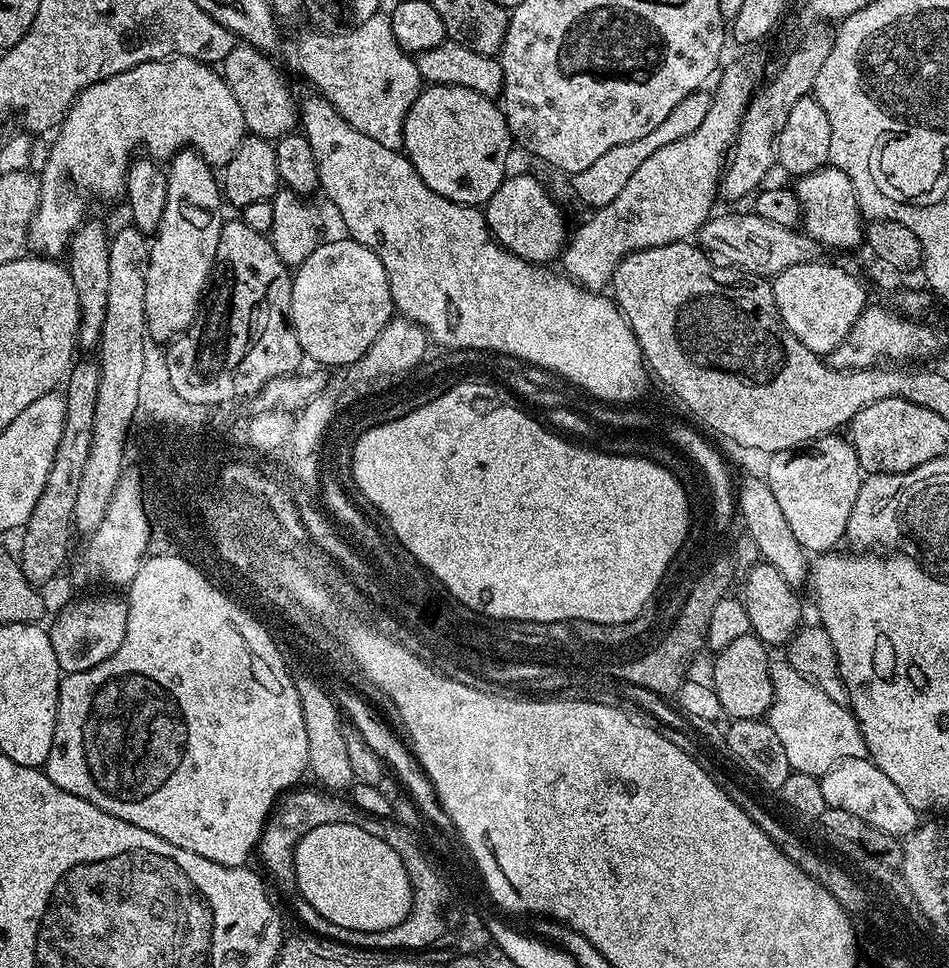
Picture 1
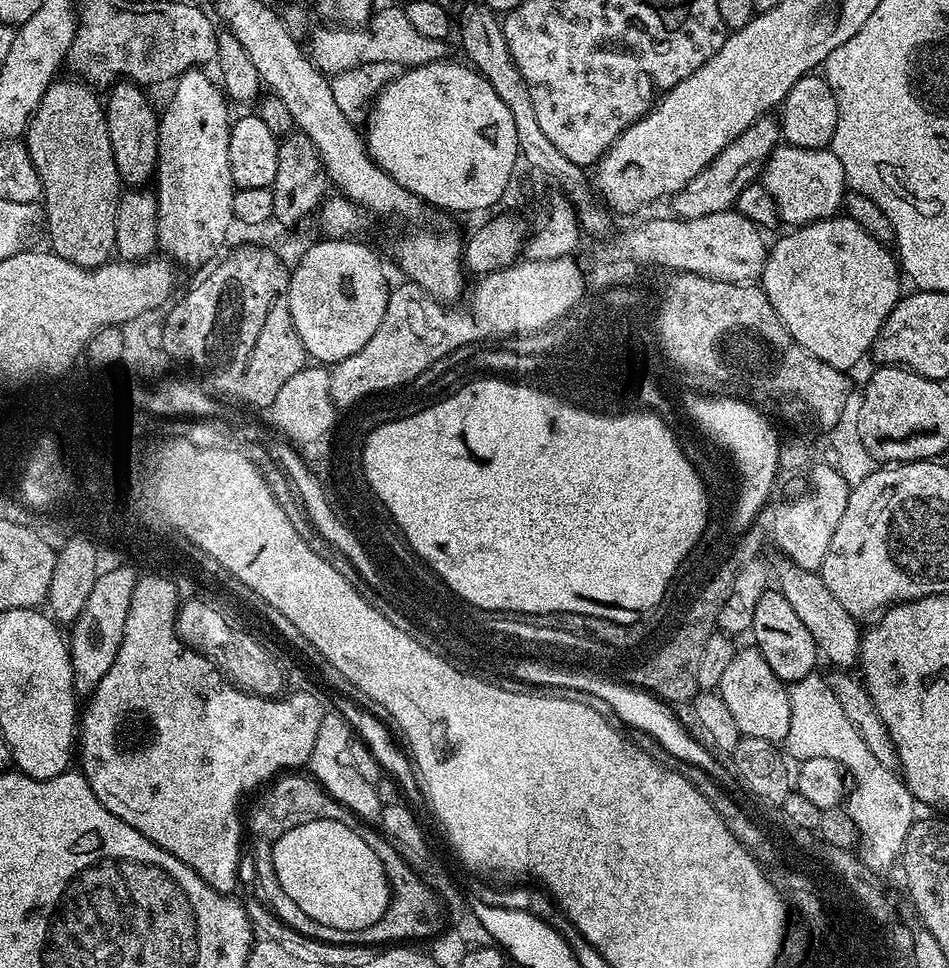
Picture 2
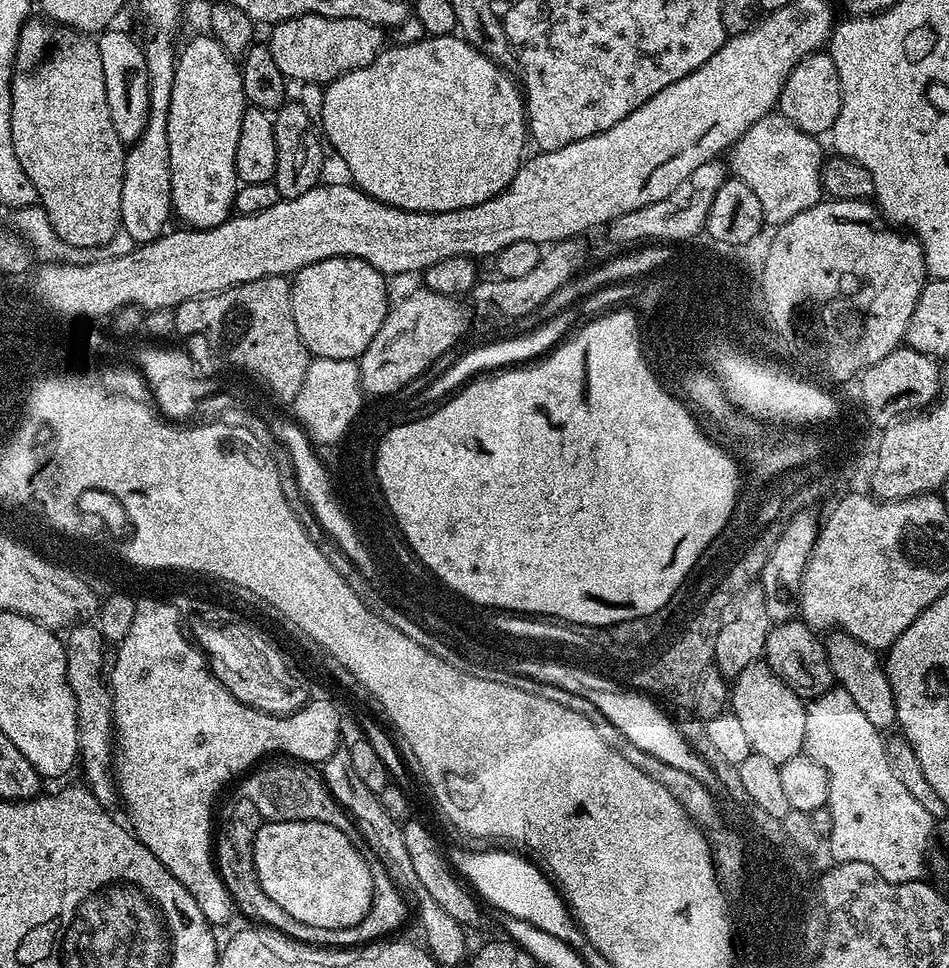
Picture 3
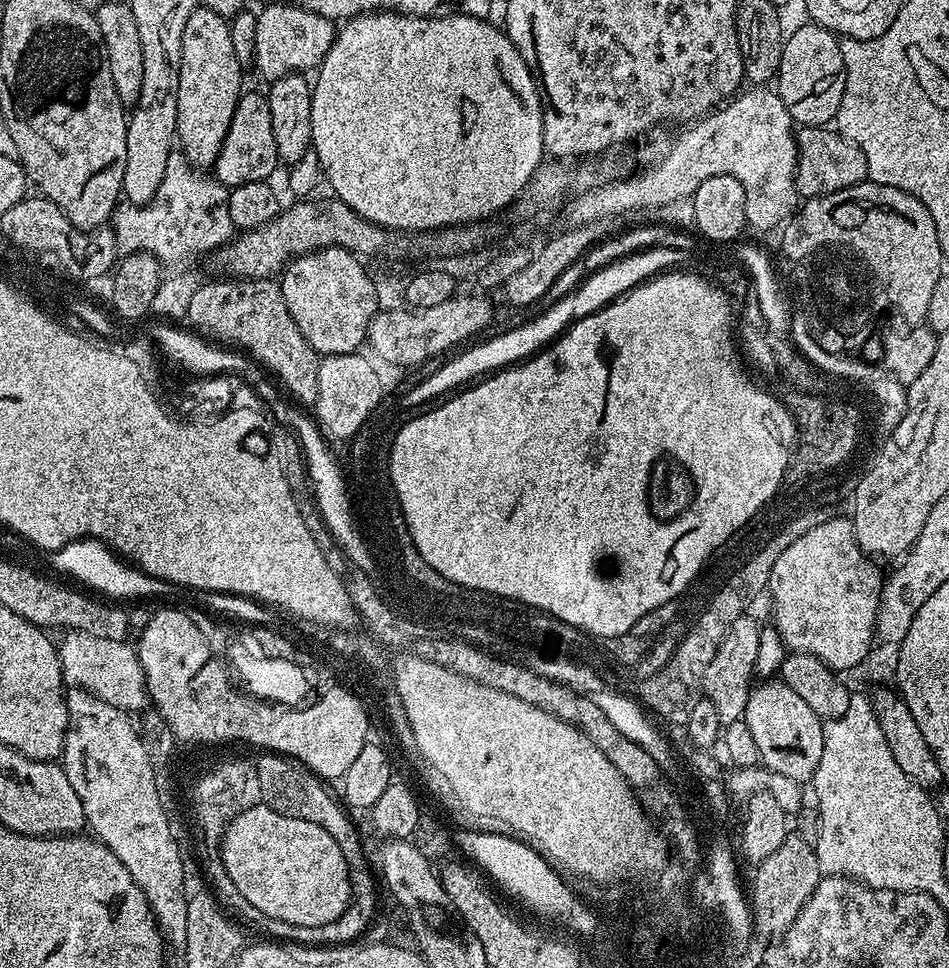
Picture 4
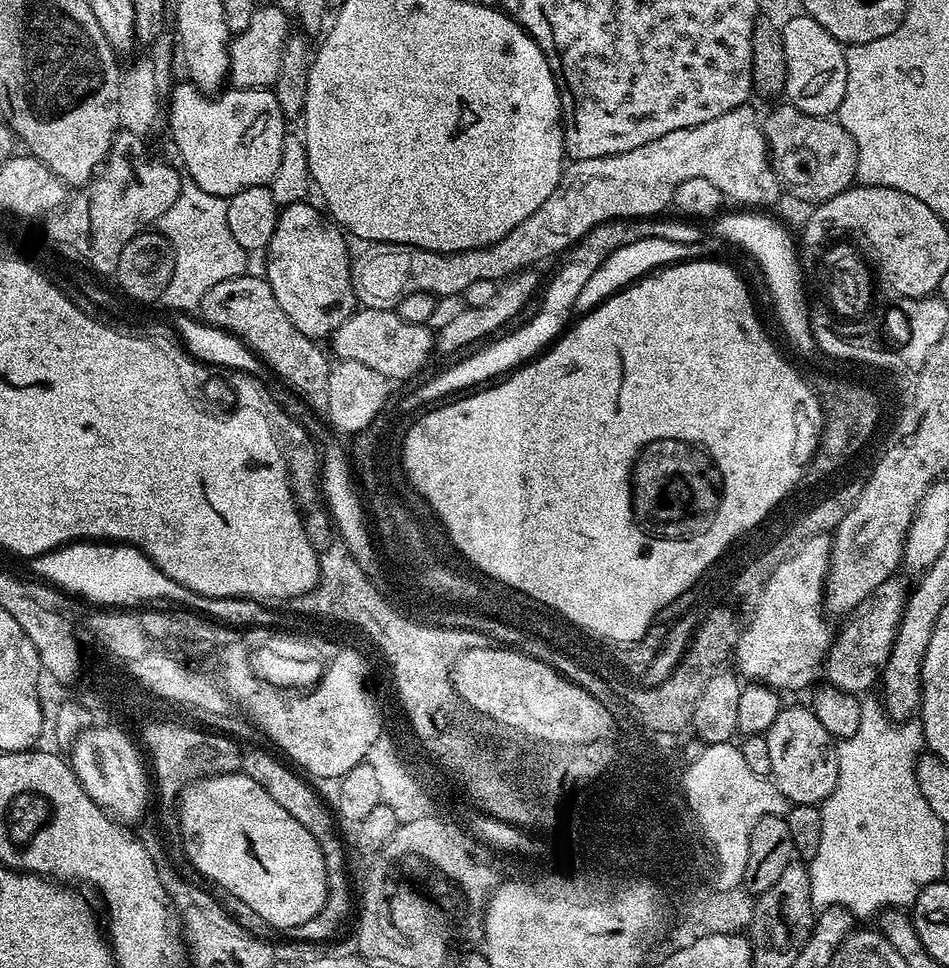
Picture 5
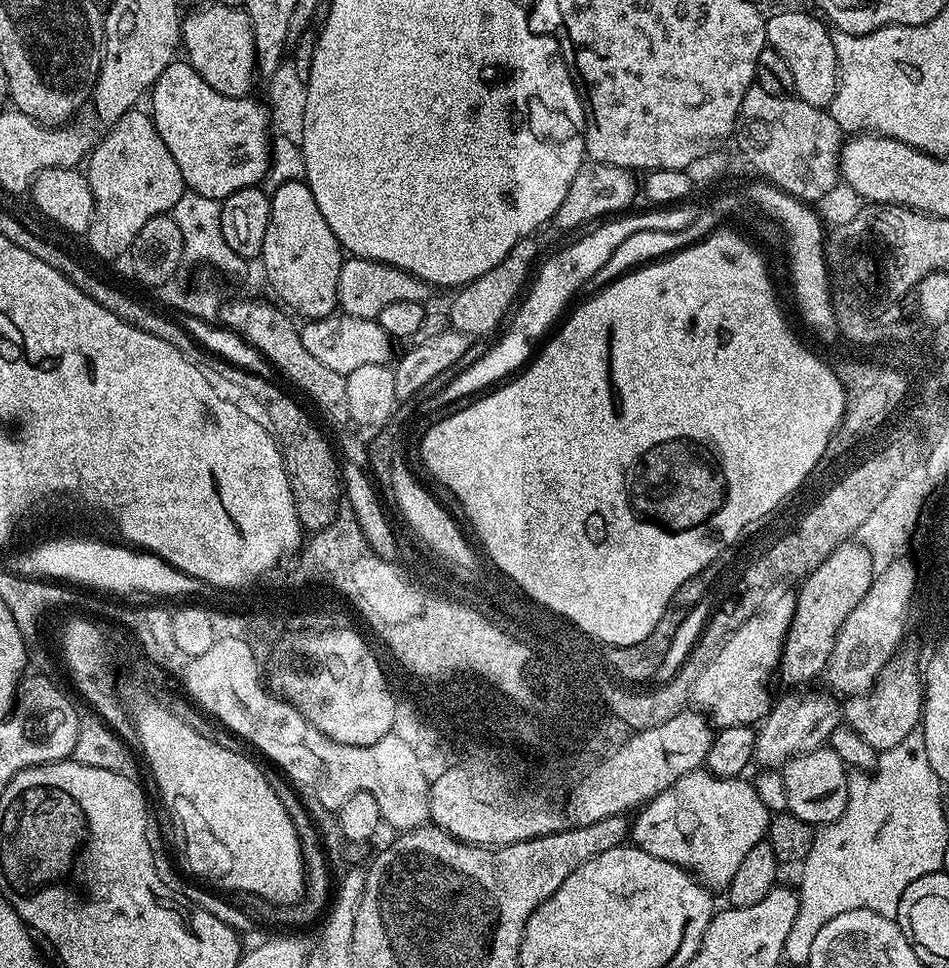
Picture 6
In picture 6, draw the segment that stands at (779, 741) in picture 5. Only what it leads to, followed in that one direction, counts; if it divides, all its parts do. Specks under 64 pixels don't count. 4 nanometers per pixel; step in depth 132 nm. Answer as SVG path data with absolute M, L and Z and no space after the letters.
M831 746L816 748L813 752L804 752L800 756L783 765L784 781L786 782L786 798L788 811L813 826L832 824L842 818L842 810L846 810L848 801L849 769L834 754Z

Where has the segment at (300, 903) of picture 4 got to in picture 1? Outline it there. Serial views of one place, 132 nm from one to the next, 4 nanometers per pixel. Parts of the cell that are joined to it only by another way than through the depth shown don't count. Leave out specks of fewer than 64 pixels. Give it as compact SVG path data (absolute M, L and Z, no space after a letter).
M353 824L318 826L298 842L296 891L327 921L351 932L398 928L412 912L412 887L402 858L391 844Z

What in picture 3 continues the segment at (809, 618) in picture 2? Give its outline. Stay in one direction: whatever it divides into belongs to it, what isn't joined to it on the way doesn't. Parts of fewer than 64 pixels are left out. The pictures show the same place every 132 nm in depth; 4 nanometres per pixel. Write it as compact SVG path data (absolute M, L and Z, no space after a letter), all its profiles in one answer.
M841 632L832 635L834 636L827 637L824 649L828 655L828 665L832 671L833 681L842 690L846 690L846 694L850 694L850 698L854 698L858 710L862 710L862 714L866 714L867 720L874 722L876 728L895 729L897 723L894 694L888 676L884 673L884 666L877 649L868 648L862 642L853 639L852 636Z

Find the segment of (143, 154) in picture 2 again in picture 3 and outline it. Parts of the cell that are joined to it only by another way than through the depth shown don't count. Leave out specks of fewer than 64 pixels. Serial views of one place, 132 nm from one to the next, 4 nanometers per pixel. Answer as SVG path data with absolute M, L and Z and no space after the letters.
M116 26L99 33L95 40L94 51L102 54L102 74L106 78L106 106L110 106L110 118L114 122L114 130L118 138L124 145L130 146L135 140L142 138L142 130L146 130L146 118L150 110L150 86L148 85L144 45L139 39L135 40L130 33L119 32Z

